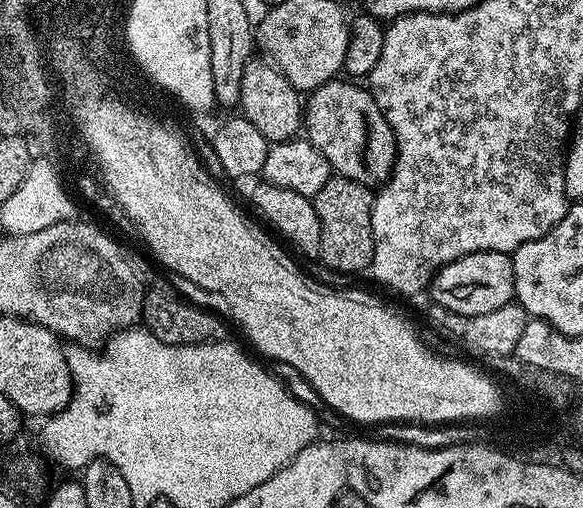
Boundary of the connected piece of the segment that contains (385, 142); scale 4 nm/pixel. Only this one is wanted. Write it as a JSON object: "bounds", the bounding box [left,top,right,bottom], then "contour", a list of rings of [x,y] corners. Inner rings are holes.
{"bounds":[303,80,397,188],"contour":[[[334,80],[315,88],[303,102],[303,134],[308,142],[323,156],[340,177],[361,182],[370,188],[388,182],[397,158],[397,141],[373,95],[364,85],[353,80]]]}

